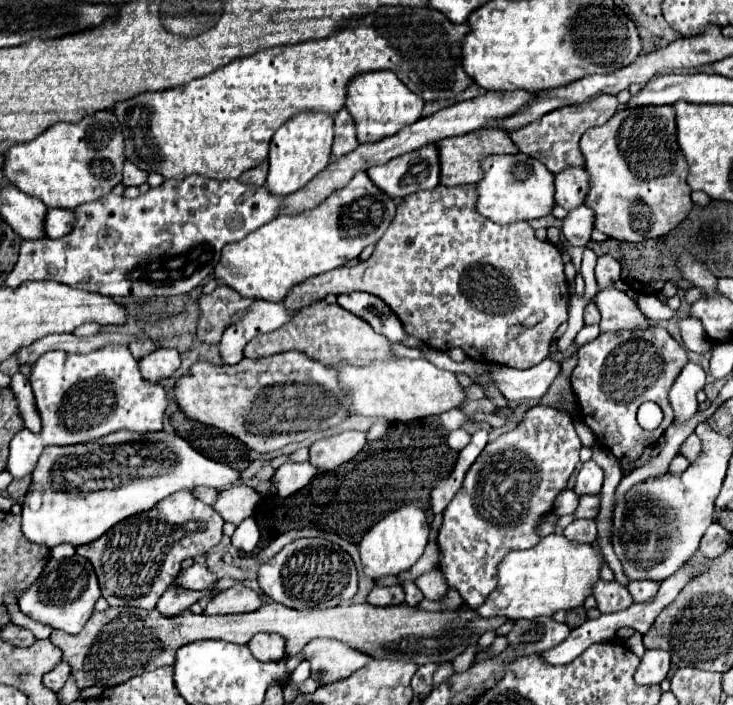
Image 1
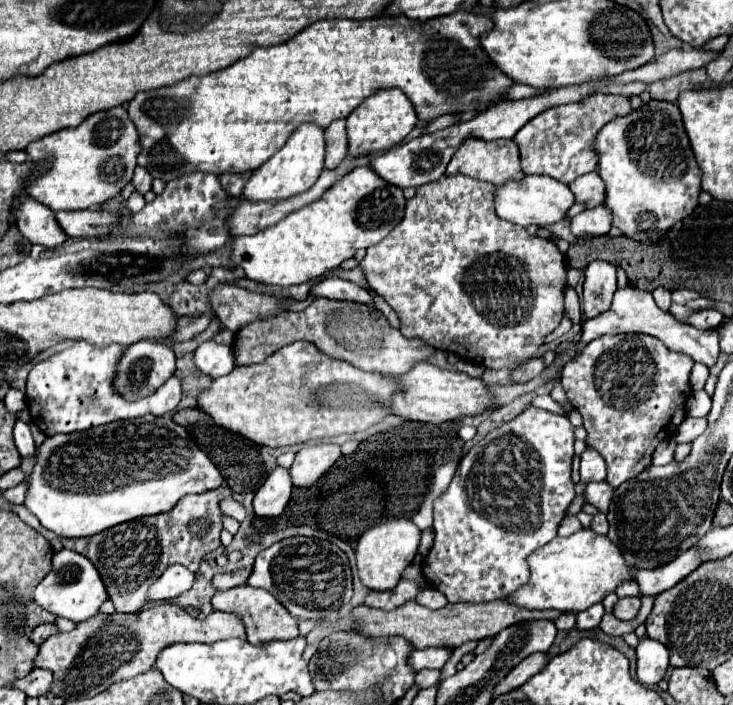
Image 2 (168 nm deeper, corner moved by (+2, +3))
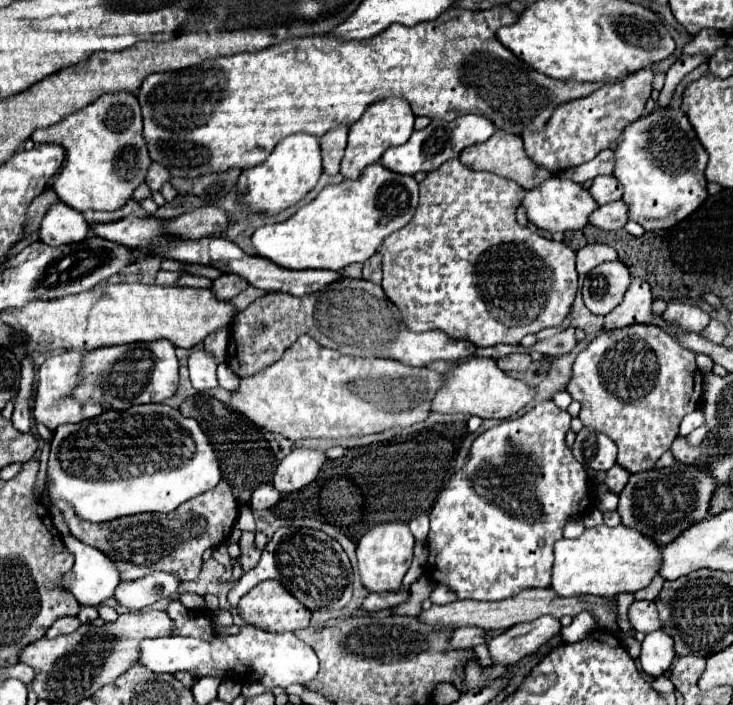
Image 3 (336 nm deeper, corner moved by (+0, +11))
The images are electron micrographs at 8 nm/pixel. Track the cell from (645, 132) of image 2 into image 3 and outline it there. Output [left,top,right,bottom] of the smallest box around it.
[614,107,708,231]

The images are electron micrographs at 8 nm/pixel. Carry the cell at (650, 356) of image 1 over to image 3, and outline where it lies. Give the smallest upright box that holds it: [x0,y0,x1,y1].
[568,325,702,473]

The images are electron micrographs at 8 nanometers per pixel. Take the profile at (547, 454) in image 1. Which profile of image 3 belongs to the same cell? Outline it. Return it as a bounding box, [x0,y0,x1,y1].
[426,401,588,601]

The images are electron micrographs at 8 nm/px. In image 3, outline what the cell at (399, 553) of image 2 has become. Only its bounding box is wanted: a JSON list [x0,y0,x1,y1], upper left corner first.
[358,523,414,591]

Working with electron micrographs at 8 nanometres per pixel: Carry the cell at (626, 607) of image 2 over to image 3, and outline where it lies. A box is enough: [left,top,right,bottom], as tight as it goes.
[630,601,662,635]

